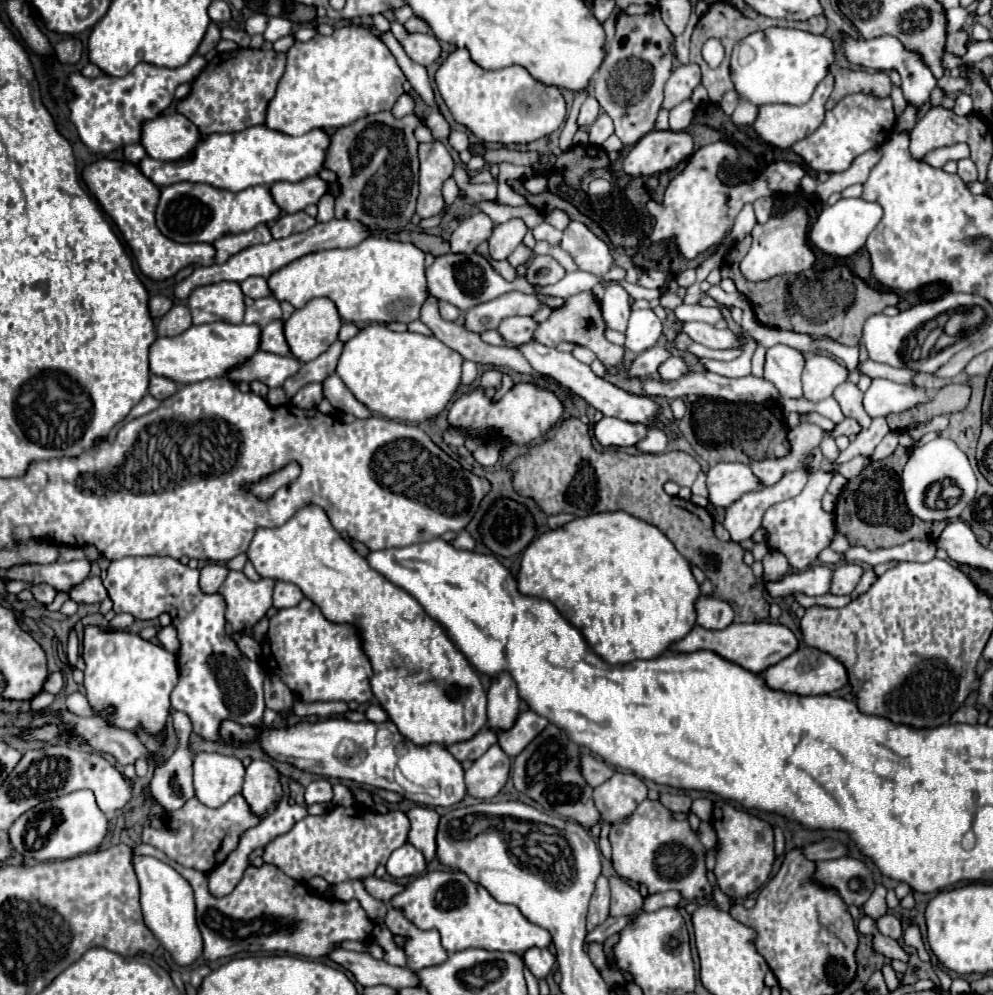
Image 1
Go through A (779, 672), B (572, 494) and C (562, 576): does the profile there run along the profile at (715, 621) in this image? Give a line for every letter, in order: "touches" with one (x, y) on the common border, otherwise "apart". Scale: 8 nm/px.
A: apart
B: touches (727, 603)
C: touches (696, 609)

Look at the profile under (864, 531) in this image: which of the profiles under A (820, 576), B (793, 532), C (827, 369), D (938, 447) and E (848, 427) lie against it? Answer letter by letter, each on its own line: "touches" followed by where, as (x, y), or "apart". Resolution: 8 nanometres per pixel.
A: apart
B: touches (836, 523)
C: apart
D: touches (904, 498)
E: apart

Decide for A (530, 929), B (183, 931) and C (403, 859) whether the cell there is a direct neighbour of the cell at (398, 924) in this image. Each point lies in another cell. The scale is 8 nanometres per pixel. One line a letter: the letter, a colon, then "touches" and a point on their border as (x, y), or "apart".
A: touches (419, 928)
B: apart
C: apart

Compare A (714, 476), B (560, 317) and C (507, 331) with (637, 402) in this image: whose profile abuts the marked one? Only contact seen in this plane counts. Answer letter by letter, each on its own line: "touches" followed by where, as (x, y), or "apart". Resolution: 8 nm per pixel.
A: apart
B: touches (543, 344)
C: touches (523, 342)

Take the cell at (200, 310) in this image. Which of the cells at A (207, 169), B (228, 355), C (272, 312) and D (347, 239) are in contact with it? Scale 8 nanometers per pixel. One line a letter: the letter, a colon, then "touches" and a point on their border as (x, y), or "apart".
A: apart
B: touches (216, 321)
C: touches (243, 314)
D: touches (211, 283)

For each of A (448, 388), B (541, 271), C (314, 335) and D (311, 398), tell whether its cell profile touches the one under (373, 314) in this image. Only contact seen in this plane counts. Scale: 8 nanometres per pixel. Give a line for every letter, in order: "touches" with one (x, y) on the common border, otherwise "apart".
A: touches (374, 322)
B: apart
C: touches (329, 299)
D: apart

